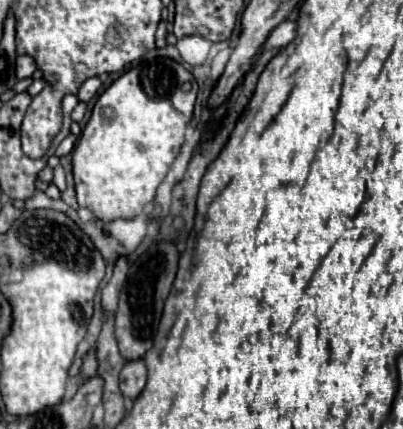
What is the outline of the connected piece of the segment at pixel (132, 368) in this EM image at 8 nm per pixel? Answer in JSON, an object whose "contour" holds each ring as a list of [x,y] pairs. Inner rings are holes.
{"contour":[[[138,359],[136,363],[126,363],[120,373],[120,391],[128,399],[136,399],[146,385],[146,367],[144,361]]]}

